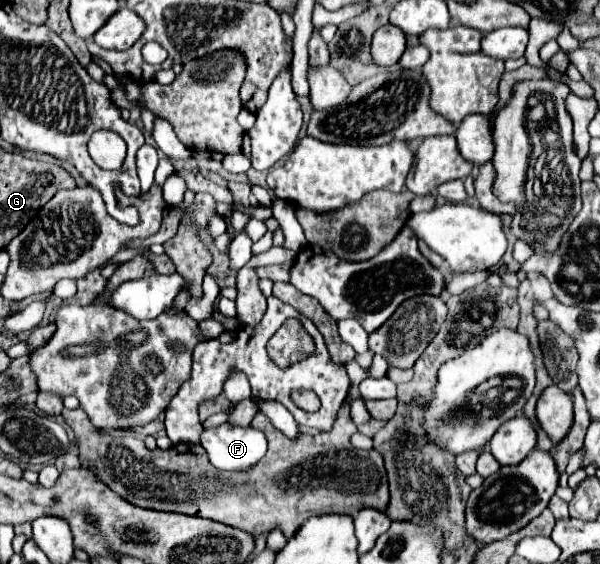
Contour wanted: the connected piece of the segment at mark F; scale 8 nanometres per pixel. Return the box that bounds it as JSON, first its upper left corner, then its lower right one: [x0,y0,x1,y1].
[199,423,267,471]

